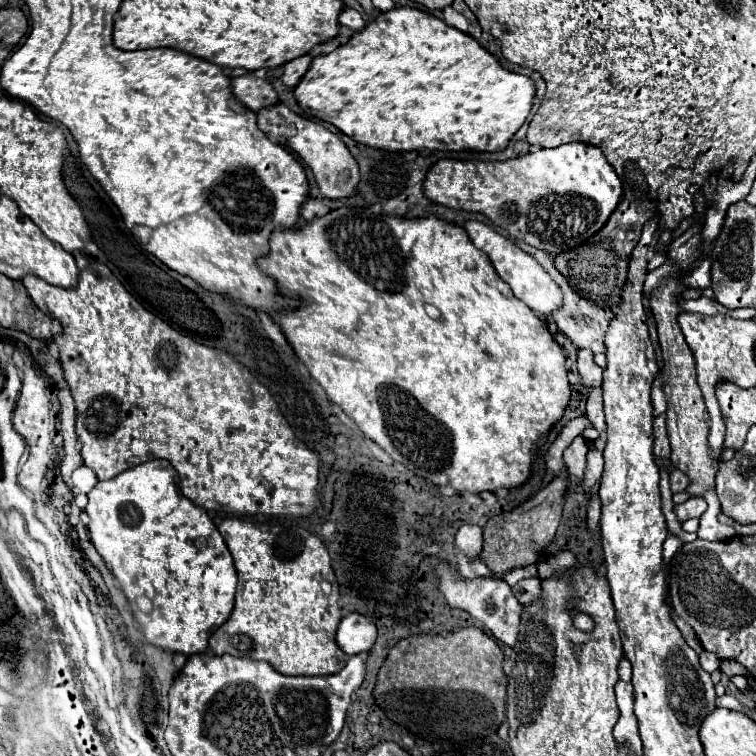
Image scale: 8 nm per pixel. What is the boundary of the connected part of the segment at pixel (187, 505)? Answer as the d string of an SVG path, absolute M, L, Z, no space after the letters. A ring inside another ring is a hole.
M151 460L129 468L111 480L97 482L87 496L89 504L85 506L85 512L89 516L87 528L91 542L111 566L113 576L119 580L147 642L185 656L205 652L209 636L229 618L233 610L237 572L233 558L207 512L183 498L179 492L177 474L171 462ZM197 538L207 540L205 548L195 546Z

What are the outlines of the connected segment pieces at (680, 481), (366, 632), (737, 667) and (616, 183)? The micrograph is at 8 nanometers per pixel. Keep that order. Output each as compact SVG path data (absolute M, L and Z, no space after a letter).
M675 468L671 472L671 492L683 492L683 490L687 490L687 486L689 486L689 478Z
M347 614L337 628L335 642L347 656L355 656L361 652L367 652L377 638L377 628L375 624L363 616L363 614Z
M727 660L727 662L721 662L721 672L723 674L727 674L729 678L733 678L733 676L745 676L745 678L749 678L749 672L739 664L739 662L735 662L735 660Z
M581 142L565 144L559 148L541 148L527 156L517 156L507 162L461 162L461 160L439 160L425 178L425 196L441 206L465 212L481 212L495 226L509 232L511 238L523 240L547 254L561 254L577 248L595 236L611 216L611 210L623 196L621 180L609 166L601 150L585 146Z

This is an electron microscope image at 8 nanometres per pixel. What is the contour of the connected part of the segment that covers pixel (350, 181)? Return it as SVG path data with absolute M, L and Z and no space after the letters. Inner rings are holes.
M277 104L271 108L263 108L257 114L257 126L259 126L259 130L263 130L267 134L267 138L271 138L271 142L275 142L303 158L303 162L313 170L319 190L325 198L339 200L339 198L349 198L355 194L357 184L361 180L359 166L357 166L355 158L351 156L351 152L347 150L347 146L339 140L339 136L329 132L323 124L301 118L299 114L291 112L287 106Z

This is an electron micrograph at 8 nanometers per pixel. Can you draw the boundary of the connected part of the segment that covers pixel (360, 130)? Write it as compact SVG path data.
M393 8L389 12L381 12L371 24L365 26L365 30L357 32L345 46L339 46L337 50L333 50L327 56L317 56L311 64L311 68L307 70L307 74L301 78L301 82L297 84L297 88L293 90L295 98L299 102L299 106L309 112L311 116L325 120L329 124L333 124L339 132L347 134L349 138L353 138L359 144L371 146L371 148L379 148L379 150L387 150L387 152L419 152L419 150L441 150L441 152L463 152L463 150L473 150L473 152L499 152L505 150L511 142L511 138L515 136L515 132L523 126L525 118L531 112L533 106L533 96L535 96L535 84L529 76L505 70L493 54L489 54L485 48L481 48L477 44L475 38L471 38L469 34L459 32L453 26L447 26L443 20L417 10L417 8Z

